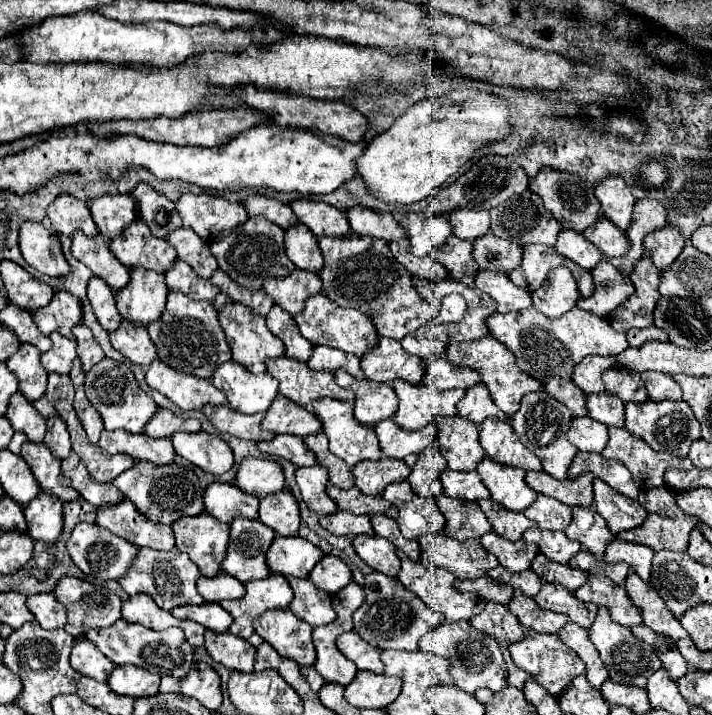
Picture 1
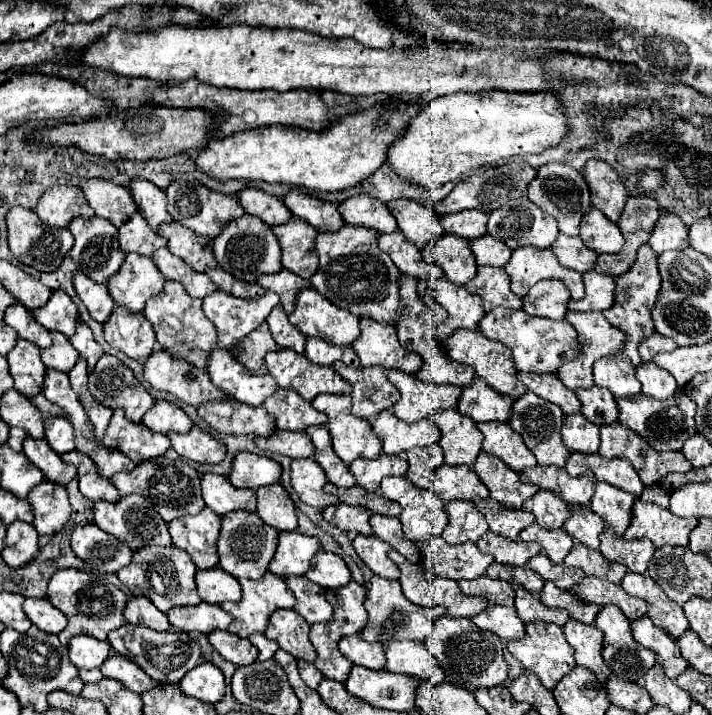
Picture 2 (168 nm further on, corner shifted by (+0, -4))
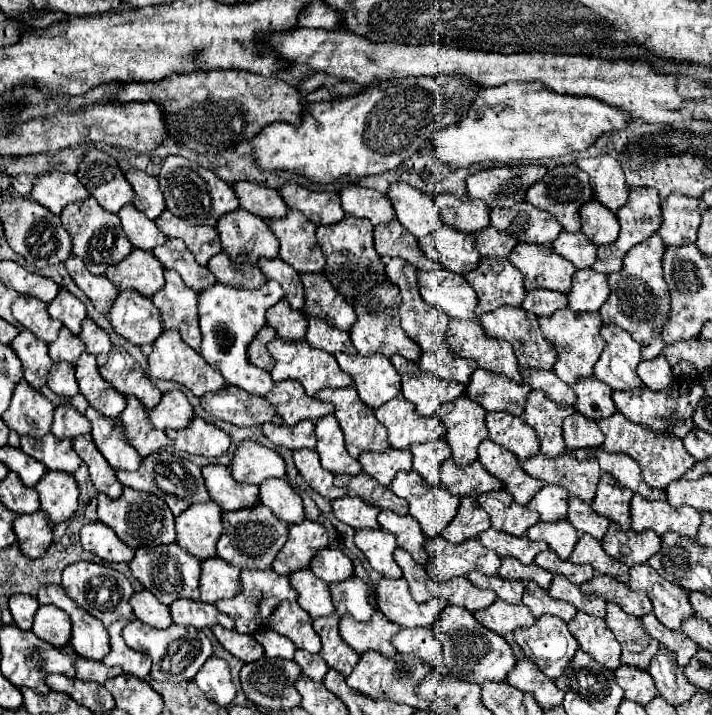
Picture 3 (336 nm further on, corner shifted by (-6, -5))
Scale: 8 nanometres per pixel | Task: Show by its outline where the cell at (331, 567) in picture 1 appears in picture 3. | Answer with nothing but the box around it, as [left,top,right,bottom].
[310,548,354,584]

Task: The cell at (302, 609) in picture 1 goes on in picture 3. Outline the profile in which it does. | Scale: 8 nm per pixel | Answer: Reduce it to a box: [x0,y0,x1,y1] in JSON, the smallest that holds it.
[290,568,334,618]

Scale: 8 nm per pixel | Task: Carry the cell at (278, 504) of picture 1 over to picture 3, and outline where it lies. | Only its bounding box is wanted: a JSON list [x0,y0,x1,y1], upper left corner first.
[260,480,304,524]

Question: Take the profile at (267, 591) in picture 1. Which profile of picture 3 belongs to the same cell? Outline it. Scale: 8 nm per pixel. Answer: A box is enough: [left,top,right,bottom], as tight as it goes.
[216,568,296,634]

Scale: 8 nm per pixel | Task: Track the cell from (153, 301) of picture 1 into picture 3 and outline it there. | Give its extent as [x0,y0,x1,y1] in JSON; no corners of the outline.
[106,248,164,298]

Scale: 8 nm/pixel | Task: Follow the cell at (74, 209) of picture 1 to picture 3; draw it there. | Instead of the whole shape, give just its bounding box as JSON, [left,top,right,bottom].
[32,172,88,216]

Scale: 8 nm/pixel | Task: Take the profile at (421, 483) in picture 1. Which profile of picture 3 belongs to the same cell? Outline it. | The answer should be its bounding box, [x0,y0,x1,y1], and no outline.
[410,438,450,486]

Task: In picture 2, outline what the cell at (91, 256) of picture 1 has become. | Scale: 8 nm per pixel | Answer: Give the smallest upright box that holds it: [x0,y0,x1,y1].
[68,215,126,283]

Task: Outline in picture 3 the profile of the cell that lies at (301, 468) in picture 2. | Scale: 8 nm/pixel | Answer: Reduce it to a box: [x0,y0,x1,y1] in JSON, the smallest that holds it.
[294,450,346,500]

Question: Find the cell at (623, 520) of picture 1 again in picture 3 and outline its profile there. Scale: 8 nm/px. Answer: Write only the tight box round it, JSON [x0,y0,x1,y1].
[592,474,632,530]

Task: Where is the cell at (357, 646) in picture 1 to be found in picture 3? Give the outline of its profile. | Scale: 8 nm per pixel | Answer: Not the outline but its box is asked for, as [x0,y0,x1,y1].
[340,608,398,658]

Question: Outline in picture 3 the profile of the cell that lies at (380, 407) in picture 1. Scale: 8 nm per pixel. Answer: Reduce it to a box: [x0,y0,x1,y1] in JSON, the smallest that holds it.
[334,354,400,408]

